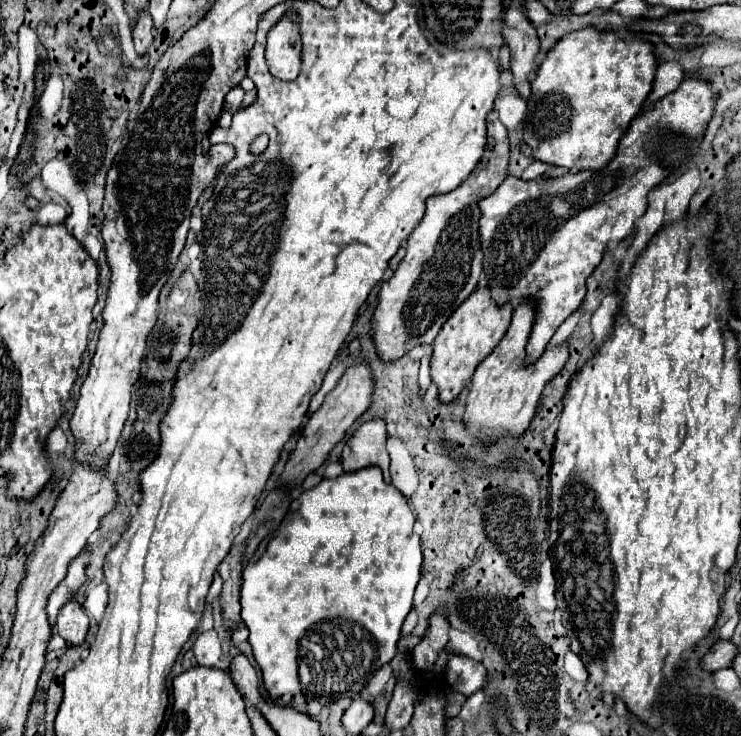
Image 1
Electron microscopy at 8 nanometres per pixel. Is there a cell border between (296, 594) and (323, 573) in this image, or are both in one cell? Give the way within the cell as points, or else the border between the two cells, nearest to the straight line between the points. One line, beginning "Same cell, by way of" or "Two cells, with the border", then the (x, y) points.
Same cell, by way of (303, 580)

